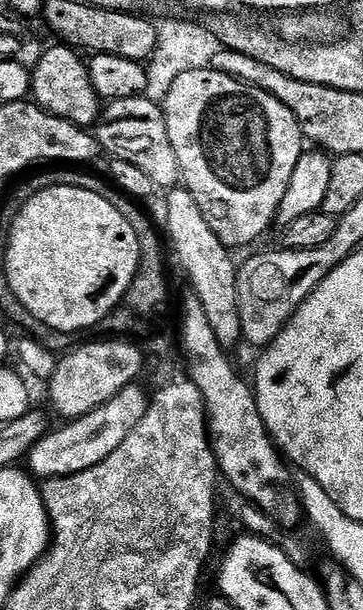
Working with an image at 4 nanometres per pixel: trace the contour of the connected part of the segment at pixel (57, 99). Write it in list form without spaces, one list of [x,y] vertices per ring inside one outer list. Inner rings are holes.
[[[61,46],[61,49],[47,49],[38,58],[37,65],[32,65],[31,100],[45,112],[84,129],[96,125],[103,111],[103,101],[97,95],[95,86],[91,86],[88,63],[83,59],[80,51],[68,46]]]

